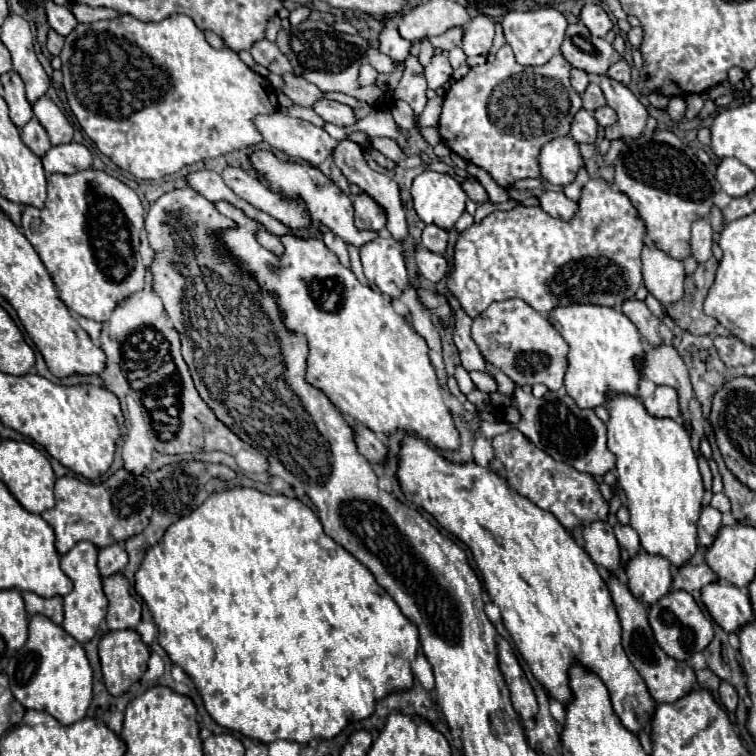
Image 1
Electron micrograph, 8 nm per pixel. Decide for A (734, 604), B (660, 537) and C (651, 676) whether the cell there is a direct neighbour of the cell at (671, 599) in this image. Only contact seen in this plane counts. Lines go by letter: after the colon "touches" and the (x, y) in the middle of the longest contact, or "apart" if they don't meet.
A: touches (709, 617)
B: apart
C: touches (658, 642)

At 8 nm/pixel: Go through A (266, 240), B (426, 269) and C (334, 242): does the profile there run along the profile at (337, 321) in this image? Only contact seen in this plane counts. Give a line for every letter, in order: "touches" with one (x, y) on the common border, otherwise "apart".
A: touches (269, 249)
B: apart
C: touches (334, 254)

